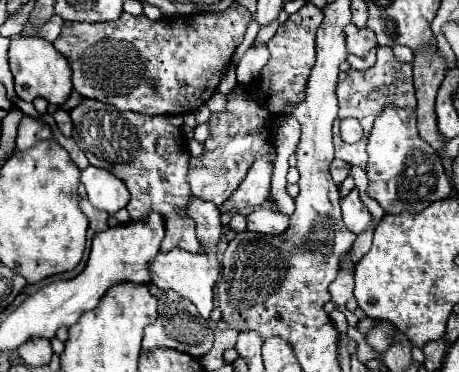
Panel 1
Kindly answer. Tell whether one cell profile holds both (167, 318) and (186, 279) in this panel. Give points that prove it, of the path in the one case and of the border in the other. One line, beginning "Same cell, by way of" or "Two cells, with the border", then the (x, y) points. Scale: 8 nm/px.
Two cells, with the border (165, 291), (175, 291), (184, 299), (189, 299), (196, 305), (200, 315), (208, 320)

